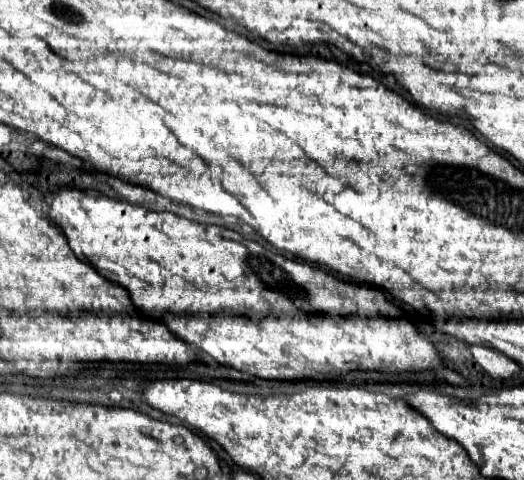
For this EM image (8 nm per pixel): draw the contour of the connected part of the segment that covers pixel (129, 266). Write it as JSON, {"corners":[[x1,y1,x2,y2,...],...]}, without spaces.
{"corners":[[60,185,54,189,52,193,52,203,50,203,50,221,54,221,54,225,58,225,62,229,62,233,66,235,66,241,70,245,70,249,76,253,76,257,80,257,84,263,96,267,96,271,110,279,112,283,122,285,134,307,140,311,140,315,148,317,148,319,156,319,160,323,164,323,178,339,182,339,184,343,192,343,198,349,202,349,204,353,208,353,214,361,218,361,220,365,230,365,238,371,250,373,254,377,264,377,264,379,306,379,306,377,336,377,336,375,346,375,352,369,376,369,376,371,422,371,422,369,434,369,438,365,442,365,444,361,440,359,438,351,432,347,432,343,428,341,426,335,422,335,404,315,402,307,390,303,384,293,378,287,368,287,368,283,352,283,352,281,342,281,338,279,338,293,312,293,310,291,310,279,314,277,314,267,308,263,300,263,300,261,290,261,280,253,274,253,272,249,256,243,256,241,244,241,242,237,226,235,224,231,218,233,218,225,204,225,204,223,196,223,184,217,178,217,174,213,158,213,152,211,148,207,142,205,130,205,126,201,118,201,106,195,90,195,86,191,80,191,72,185]]}

